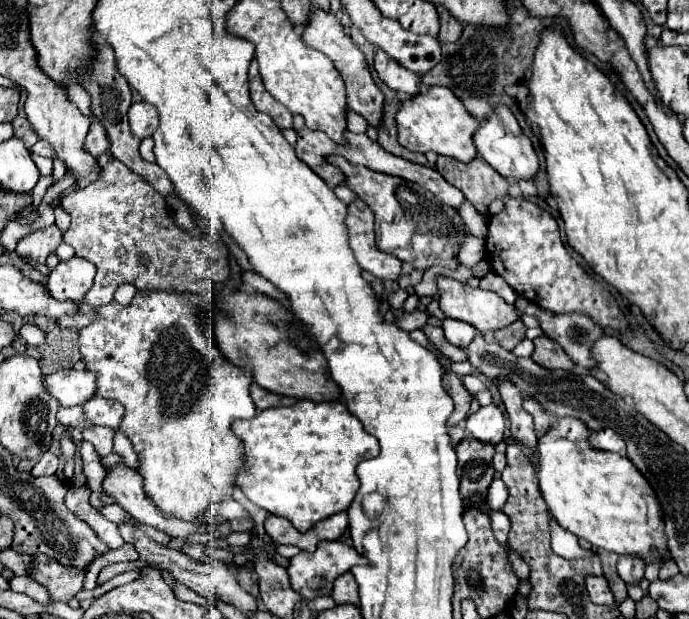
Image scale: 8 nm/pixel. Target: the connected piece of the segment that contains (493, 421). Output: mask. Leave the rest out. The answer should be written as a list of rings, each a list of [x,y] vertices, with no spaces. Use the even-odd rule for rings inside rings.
[[[495,405],[479,407],[479,411],[475,411],[475,413],[467,419],[465,429],[467,429],[469,435],[473,435],[475,439],[479,439],[479,441],[483,441],[483,443],[497,445],[499,441],[503,441],[505,417],[503,417],[503,413],[501,413]]]

